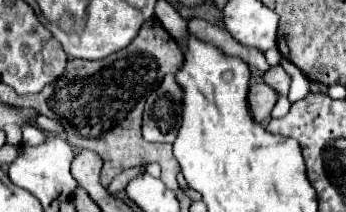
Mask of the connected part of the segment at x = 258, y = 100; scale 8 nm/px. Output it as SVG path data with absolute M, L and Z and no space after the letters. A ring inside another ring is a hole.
M267 83L251 85L251 91L249 91L249 107L251 107L251 113L253 113L255 121L259 121L259 123L269 121L271 109L275 107L277 97L279 97L277 91L273 87L269 87Z

